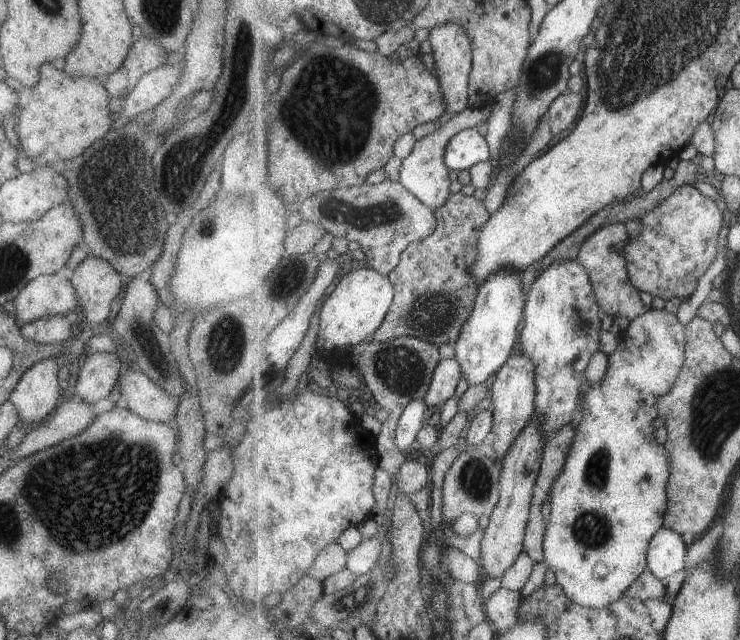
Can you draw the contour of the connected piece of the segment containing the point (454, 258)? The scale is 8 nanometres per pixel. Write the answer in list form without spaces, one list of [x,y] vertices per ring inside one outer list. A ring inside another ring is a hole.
[[[460,191],[453,193],[452,197],[434,212],[437,219],[435,232],[423,240],[412,242],[405,249],[401,262],[390,272],[389,276],[396,288],[396,295],[384,323],[367,341],[385,342],[397,337],[417,337],[439,346],[445,343],[454,345],[460,339],[465,323],[474,311],[479,294],[478,282],[470,269],[478,259],[480,236],[492,214],[485,208],[482,200],[477,200],[473,195],[467,196]]]

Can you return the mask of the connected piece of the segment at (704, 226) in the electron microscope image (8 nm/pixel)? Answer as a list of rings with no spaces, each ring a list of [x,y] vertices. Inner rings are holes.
[[[693,185],[678,188],[657,209],[634,223],[625,252],[628,273],[640,290],[669,300],[677,296],[688,300],[697,290],[699,278],[717,258],[719,234],[723,228],[723,211],[715,200],[703,196]]]

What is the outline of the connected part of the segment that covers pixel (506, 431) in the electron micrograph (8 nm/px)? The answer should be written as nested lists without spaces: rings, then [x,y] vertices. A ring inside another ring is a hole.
[[[514,353],[494,379],[488,404],[494,413],[493,432],[496,434],[496,438],[493,448],[496,452],[495,460],[502,464],[516,438],[520,436],[521,431],[536,412],[536,362],[527,353]]]

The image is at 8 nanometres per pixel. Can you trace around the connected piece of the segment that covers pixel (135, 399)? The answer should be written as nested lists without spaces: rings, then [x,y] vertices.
[[[134,366],[124,372],[118,384],[131,412],[145,420],[172,425],[179,402],[176,396],[164,391]]]

